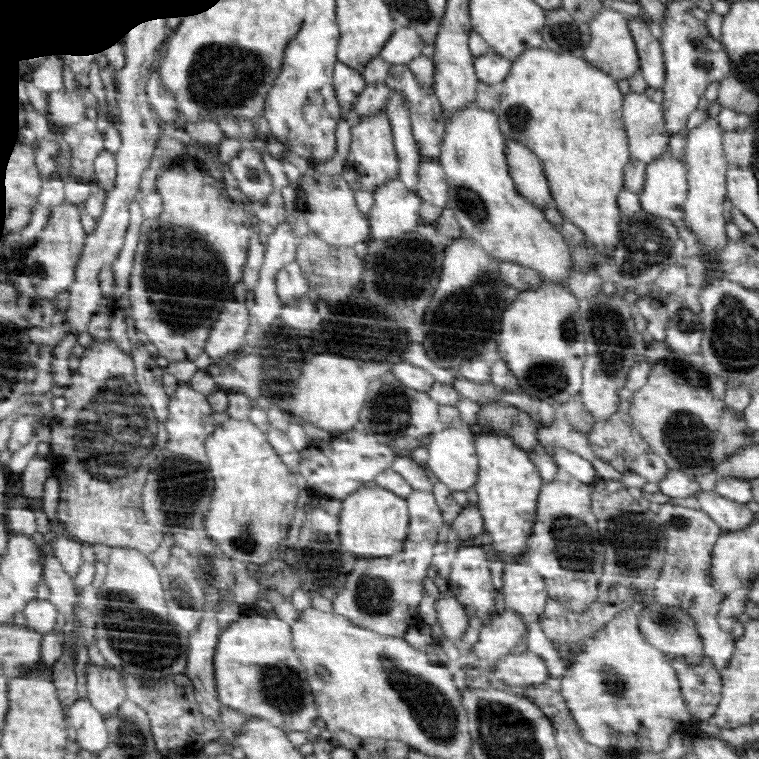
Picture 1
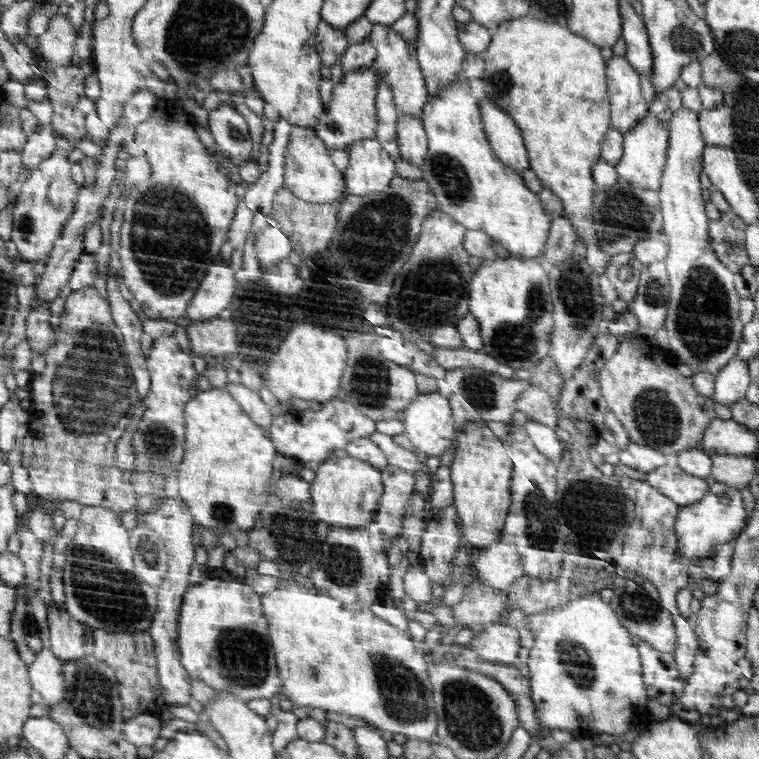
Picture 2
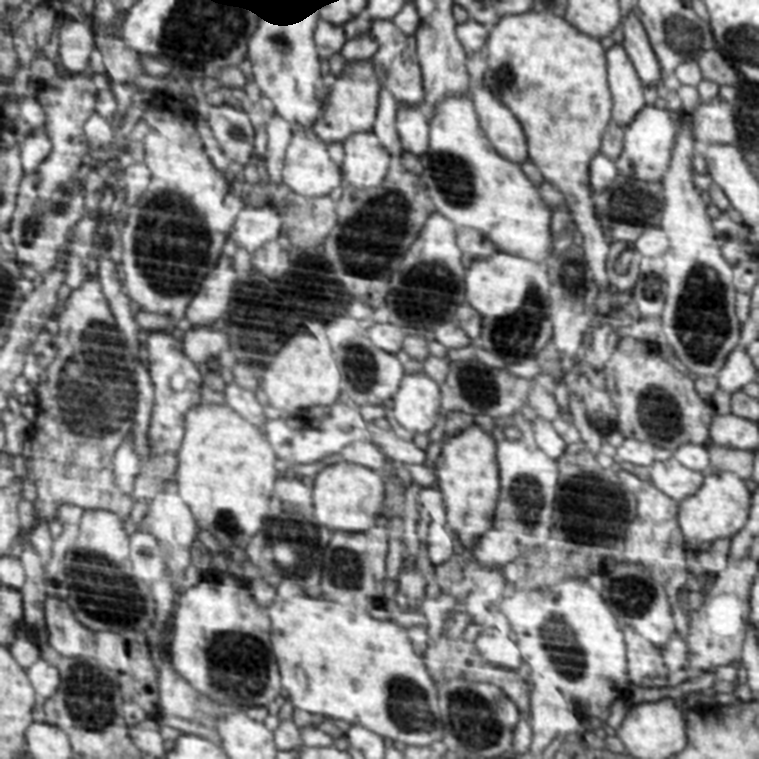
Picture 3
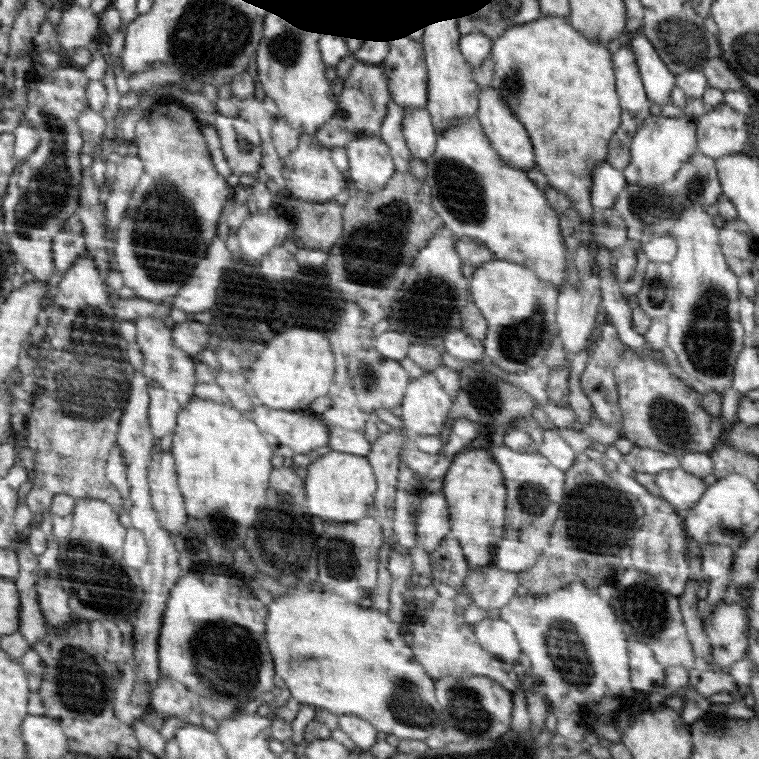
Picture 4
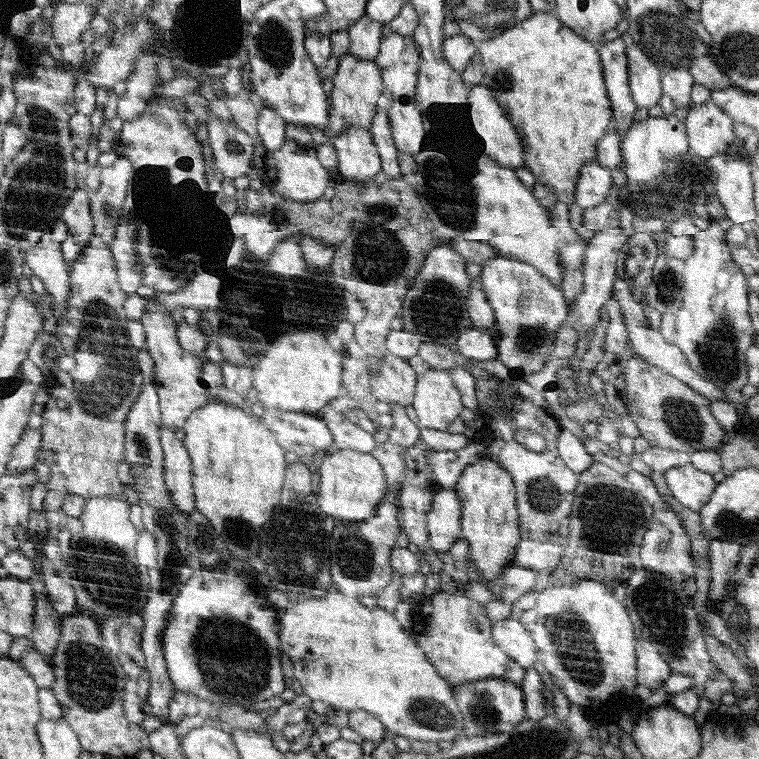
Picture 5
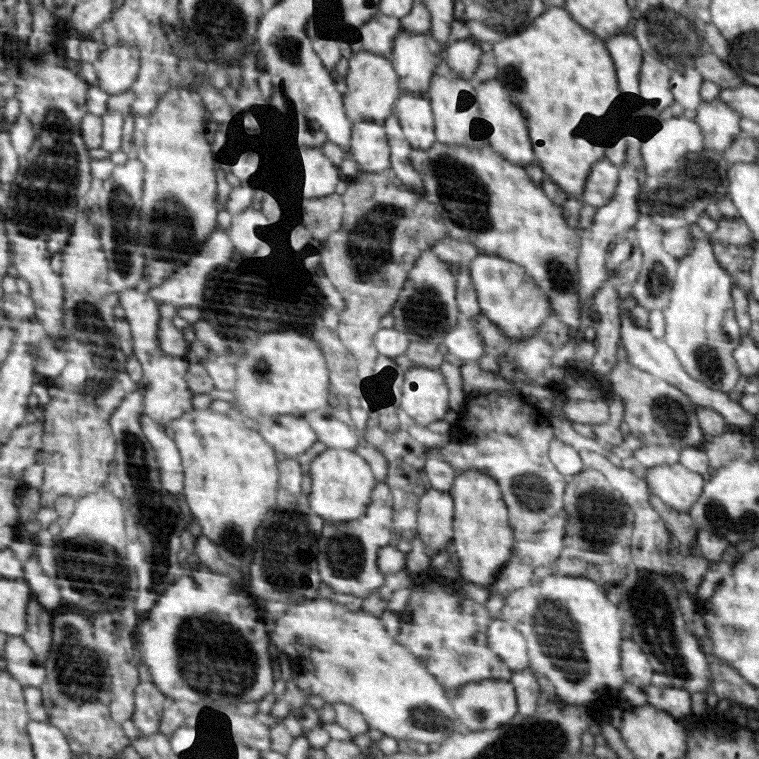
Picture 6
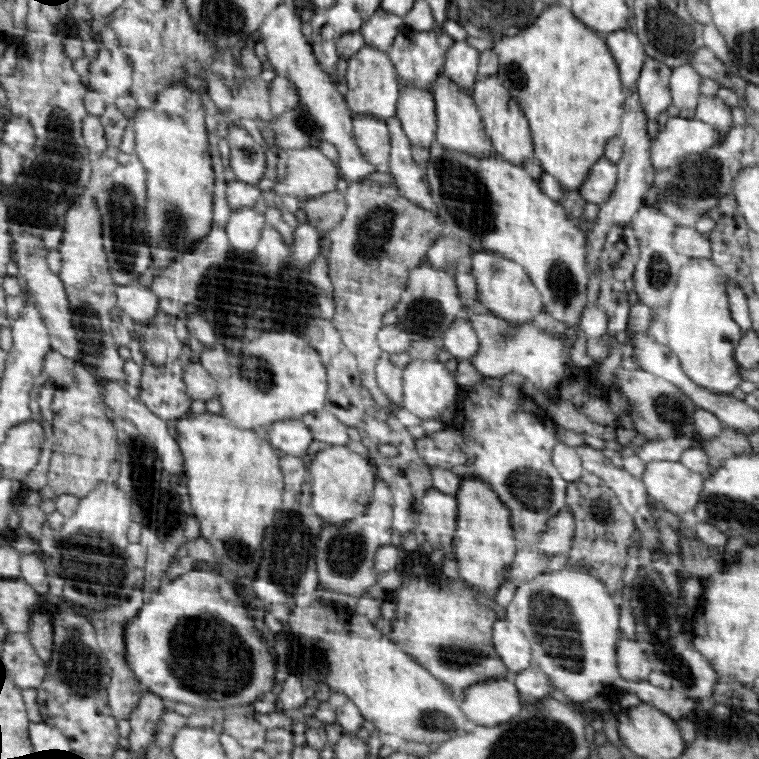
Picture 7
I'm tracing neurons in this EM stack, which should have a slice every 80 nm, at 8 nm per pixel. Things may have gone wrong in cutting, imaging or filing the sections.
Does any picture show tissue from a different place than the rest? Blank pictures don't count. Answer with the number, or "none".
none

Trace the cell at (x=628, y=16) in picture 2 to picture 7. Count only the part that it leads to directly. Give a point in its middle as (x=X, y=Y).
(x=653, y=88)

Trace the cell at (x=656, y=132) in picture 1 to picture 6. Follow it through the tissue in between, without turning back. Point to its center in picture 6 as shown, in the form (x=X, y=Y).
(x=627, y=53)

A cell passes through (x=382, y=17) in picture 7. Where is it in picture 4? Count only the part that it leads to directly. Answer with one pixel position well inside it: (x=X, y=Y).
(x=375, y=50)

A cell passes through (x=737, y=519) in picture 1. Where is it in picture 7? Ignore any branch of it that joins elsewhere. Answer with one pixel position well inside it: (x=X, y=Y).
(x=678, y=489)

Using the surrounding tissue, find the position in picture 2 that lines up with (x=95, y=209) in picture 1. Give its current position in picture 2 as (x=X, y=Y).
(x=84, y=166)

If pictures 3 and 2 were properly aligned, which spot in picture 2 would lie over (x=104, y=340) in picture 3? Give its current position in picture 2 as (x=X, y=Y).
(x=103, y=336)

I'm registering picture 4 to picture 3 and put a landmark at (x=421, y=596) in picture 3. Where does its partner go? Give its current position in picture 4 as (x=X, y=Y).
(x=414, y=587)

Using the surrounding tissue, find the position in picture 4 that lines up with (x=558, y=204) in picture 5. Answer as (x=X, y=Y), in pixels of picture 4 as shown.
(x=569, y=204)

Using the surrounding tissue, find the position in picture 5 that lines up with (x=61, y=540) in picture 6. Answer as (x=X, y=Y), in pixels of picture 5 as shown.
(x=72, y=540)

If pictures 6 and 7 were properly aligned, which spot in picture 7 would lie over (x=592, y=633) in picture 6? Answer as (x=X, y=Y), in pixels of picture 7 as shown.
(x=592, y=633)

